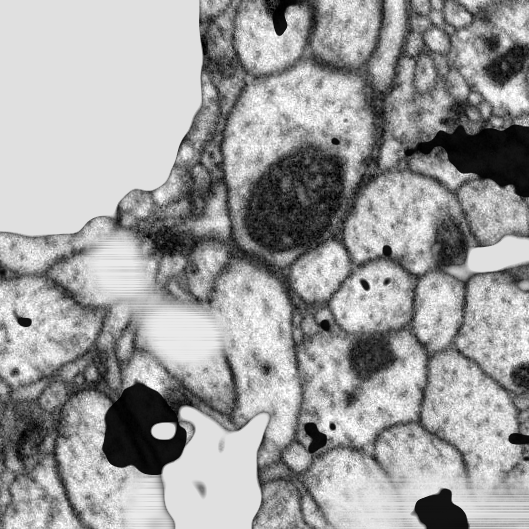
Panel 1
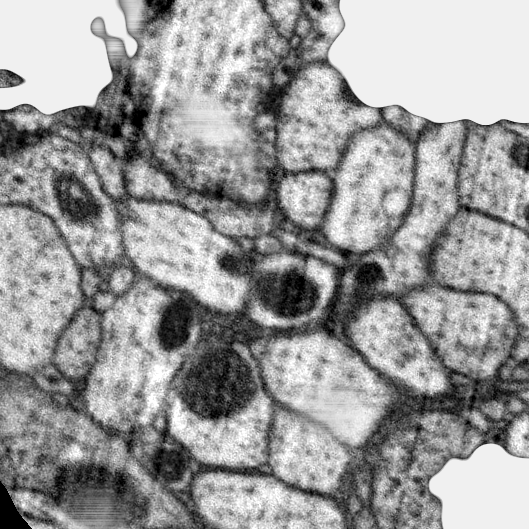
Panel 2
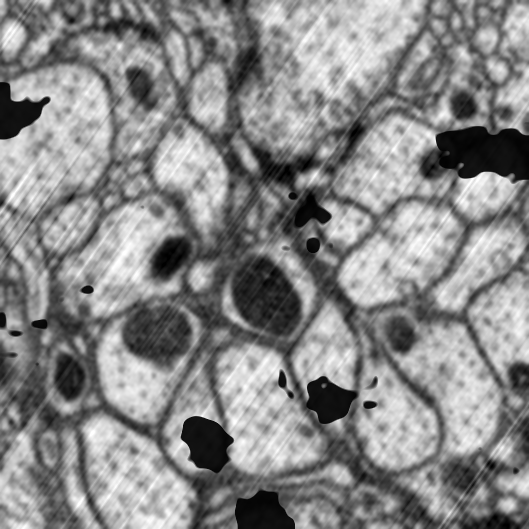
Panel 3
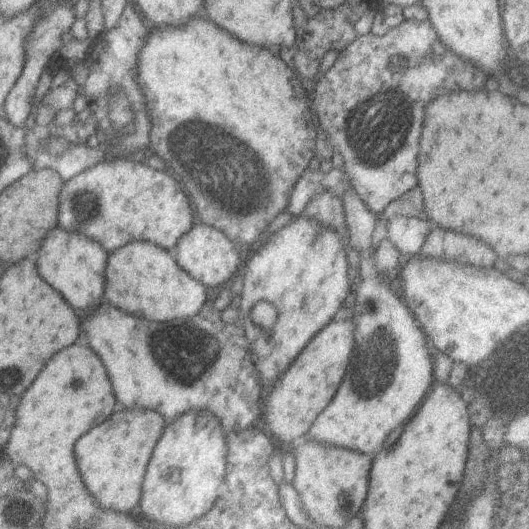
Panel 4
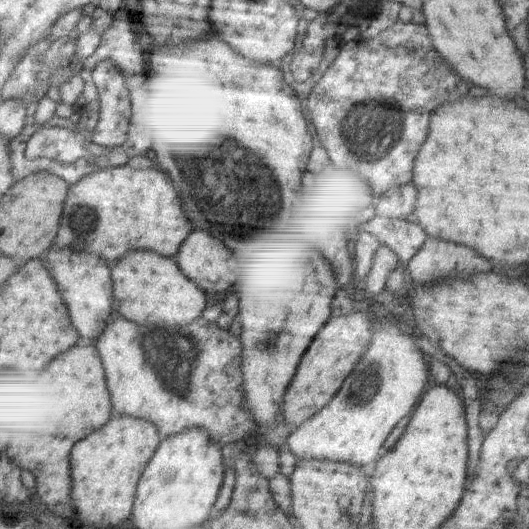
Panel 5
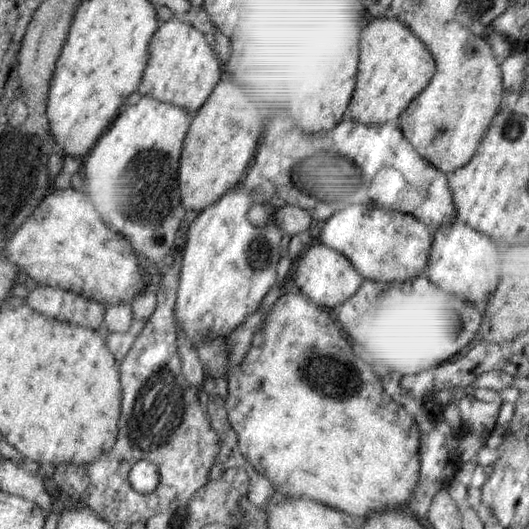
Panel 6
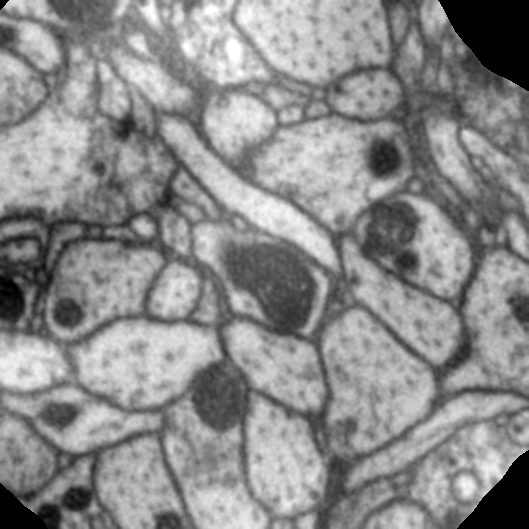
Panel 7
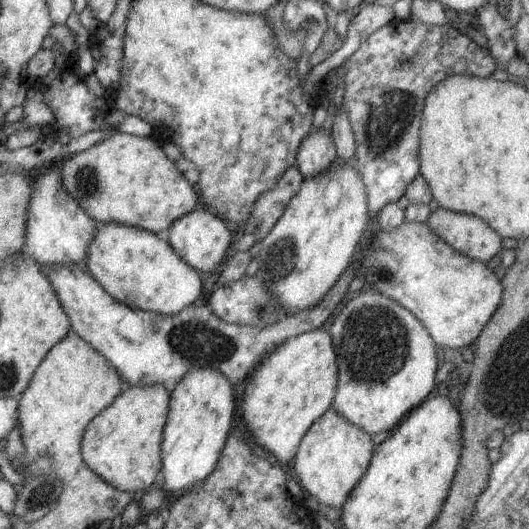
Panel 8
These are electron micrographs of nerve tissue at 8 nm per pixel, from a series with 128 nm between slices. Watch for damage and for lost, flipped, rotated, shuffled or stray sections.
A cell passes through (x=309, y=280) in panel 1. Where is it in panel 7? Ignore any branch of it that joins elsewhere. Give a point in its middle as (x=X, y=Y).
(x=176, y=290)

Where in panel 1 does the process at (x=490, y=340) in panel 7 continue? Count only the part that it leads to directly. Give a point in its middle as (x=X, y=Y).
(x=102, y=470)

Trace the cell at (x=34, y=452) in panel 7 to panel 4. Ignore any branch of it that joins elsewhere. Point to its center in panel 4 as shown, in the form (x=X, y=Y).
(x=26, y=210)

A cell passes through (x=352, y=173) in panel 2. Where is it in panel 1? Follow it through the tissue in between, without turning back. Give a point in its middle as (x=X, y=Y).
(x=379, y=297)

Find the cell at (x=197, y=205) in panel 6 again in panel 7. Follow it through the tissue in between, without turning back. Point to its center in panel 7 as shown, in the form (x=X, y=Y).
(x=379, y=390)

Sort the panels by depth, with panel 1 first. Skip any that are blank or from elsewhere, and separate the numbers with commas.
1, 5, 4, 6, 8, 2, 3, 7

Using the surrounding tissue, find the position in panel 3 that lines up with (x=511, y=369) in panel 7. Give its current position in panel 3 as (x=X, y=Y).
(x=170, y=515)

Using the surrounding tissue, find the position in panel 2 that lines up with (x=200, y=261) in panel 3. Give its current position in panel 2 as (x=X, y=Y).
(x=209, y=297)

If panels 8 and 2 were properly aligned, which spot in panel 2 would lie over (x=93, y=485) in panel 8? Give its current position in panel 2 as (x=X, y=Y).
(x=528, y=353)

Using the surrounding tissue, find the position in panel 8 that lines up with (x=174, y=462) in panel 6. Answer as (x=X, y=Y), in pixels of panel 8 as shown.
(x=372, y=76)

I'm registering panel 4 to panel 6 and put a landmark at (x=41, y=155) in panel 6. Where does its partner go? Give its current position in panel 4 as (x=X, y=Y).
(x=478, y=393)

